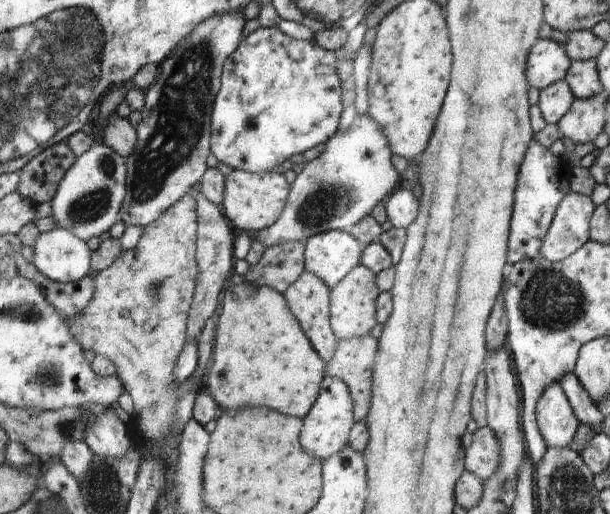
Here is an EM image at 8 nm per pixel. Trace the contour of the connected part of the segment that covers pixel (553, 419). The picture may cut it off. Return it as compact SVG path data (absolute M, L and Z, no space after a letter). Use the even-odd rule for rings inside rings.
M558 382L547 387L538 400L537 416L539 432L542 432L548 449L567 448L569 443L573 443L581 426L570 400L567 400L567 395Z

